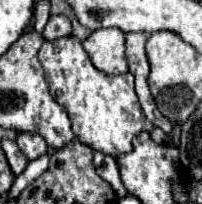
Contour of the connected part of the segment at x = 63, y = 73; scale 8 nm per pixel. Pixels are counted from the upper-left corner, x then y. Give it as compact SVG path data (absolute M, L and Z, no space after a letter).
M76 36L46 40L42 38L42 48L38 58L44 68L46 82L54 100L68 112L72 122L72 132L76 138L104 154L118 156L132 150L132 138L142 130L152 130L152 122L144 116L138 96L134 92L134 76L130 72L108 76L100 72L84 52L82 42Z

